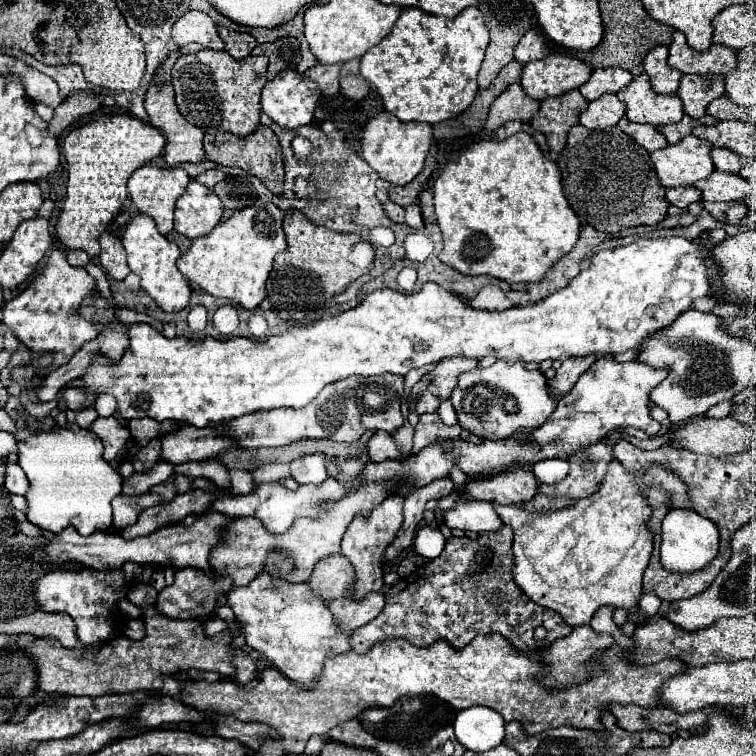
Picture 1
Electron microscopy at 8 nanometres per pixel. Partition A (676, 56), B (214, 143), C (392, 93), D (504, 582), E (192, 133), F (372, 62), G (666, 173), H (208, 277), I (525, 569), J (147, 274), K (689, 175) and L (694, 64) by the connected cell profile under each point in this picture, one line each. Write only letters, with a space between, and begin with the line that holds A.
A L
B
C F
D
E
G K
H
I
J

